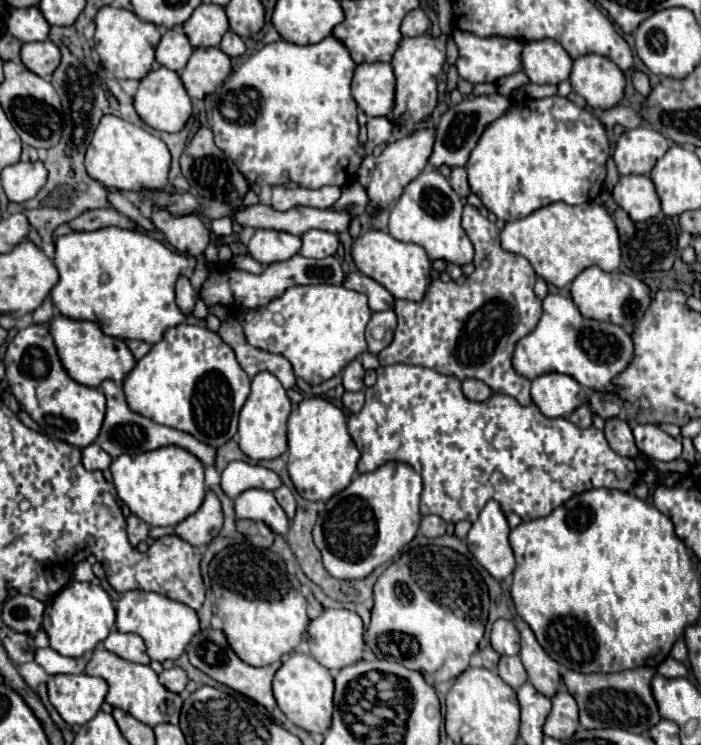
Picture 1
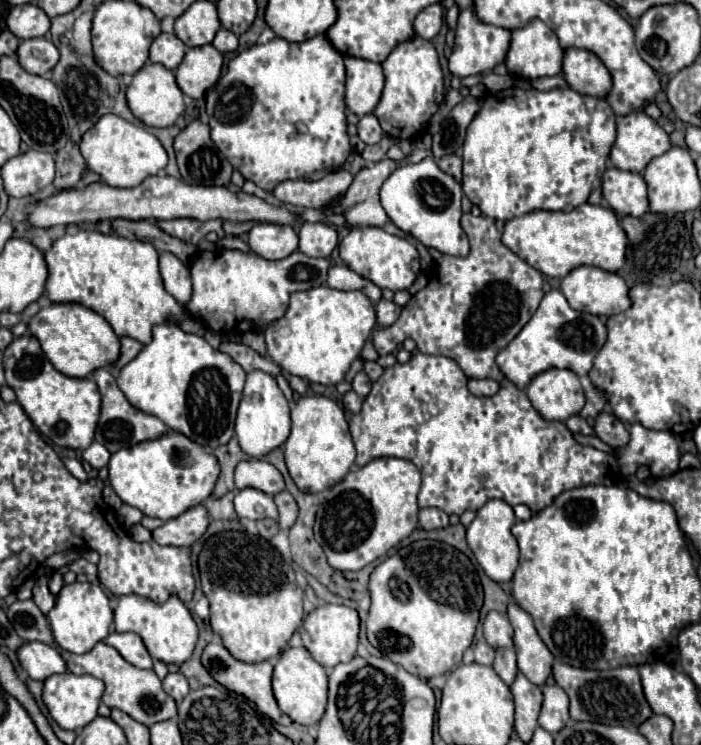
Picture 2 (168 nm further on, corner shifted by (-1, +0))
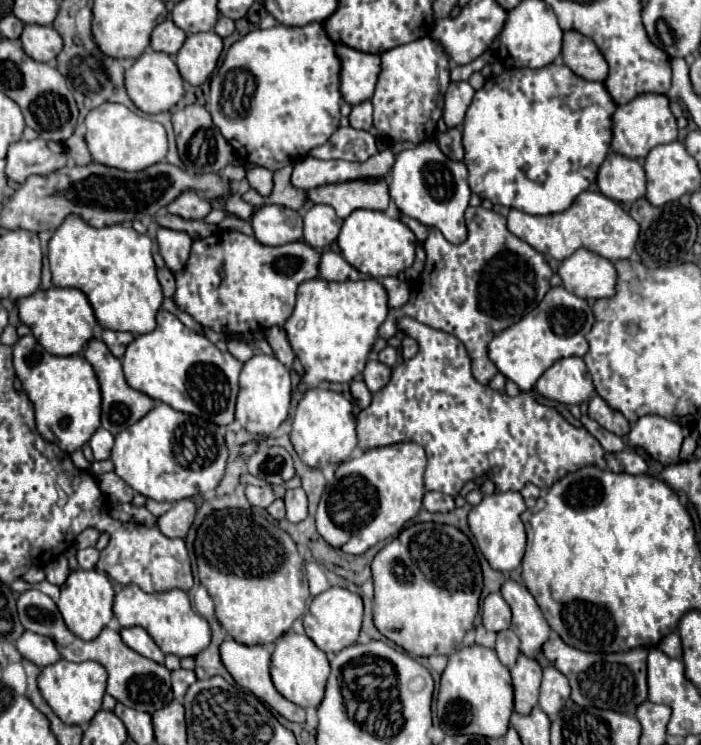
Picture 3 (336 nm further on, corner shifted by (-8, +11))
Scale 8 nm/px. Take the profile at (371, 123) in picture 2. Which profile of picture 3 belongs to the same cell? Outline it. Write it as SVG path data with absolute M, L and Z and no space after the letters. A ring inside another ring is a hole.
M364 101L356 107L352 107L352 113L350 113L350 125L354 129L364 129L364 131L370 131L372 127L372 103L370 101Z

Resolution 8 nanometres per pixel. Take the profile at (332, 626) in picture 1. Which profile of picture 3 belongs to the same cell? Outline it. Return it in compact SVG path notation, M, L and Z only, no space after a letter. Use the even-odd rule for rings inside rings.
M330 587L328 591L314 597L314 601L310 603L308 615L304 617L306 635L324 653L338 653L340 649L356 643L360 627L362 627L362 611L364 607L362 607L360 595L350 593L348 589L342 589L342 587Z

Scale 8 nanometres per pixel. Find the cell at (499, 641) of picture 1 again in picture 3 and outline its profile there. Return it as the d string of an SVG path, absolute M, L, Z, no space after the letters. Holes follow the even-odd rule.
M500 593L488 595L482 603L482 623L488 631L504 631L512 625L512 611Z

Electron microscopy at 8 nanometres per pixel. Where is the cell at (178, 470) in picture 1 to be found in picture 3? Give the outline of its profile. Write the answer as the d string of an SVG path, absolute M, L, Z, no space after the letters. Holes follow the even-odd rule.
M164 403L154 407L146 417L142 417L132 427L118 433L116 443L112 447L114 473L122 477L136 493L154 501L168 501L168 503L194 495L212 493L218 487L218 483L224 479L226 461L228 461L228 449L224 445L224 431L218 425L194 415L174 411Z

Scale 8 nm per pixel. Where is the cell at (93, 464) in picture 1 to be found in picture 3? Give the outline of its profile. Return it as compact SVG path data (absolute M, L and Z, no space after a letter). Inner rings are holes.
M98 429L92 439L90 439L90 447L94 451L94 459L96 461L106 461L110 459L110 451L114 445L114 437L106 431L106 429Z

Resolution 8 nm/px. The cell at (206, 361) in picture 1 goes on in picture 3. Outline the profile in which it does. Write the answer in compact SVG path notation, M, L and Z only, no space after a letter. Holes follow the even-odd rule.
M166 309L158 311L156 323L156 329L152 333L138 335L122 357L128 385L156 401L170 405L176 411L204 417L218 427L230 425L234 421L242 363L236 361L228 351L222 353L202 333L188 329Z

